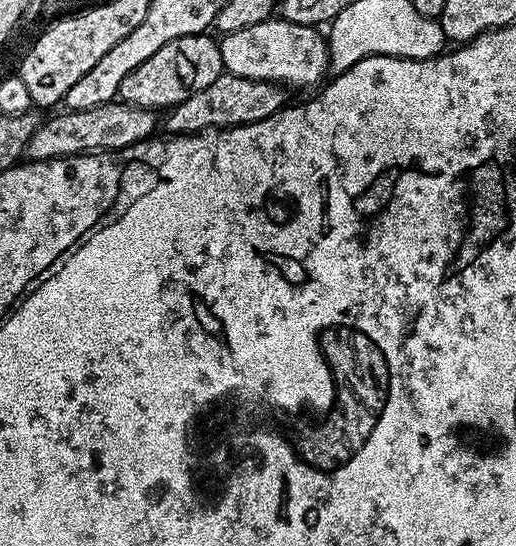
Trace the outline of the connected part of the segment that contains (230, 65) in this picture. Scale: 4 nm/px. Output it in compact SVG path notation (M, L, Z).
M282 18L257 22L257 26L245 26L226 33L219 40L219 49L224 69L241 78L267 80L291 89L311 88L322 76L328 75L329 54L324 33L310 24L298 24Z

